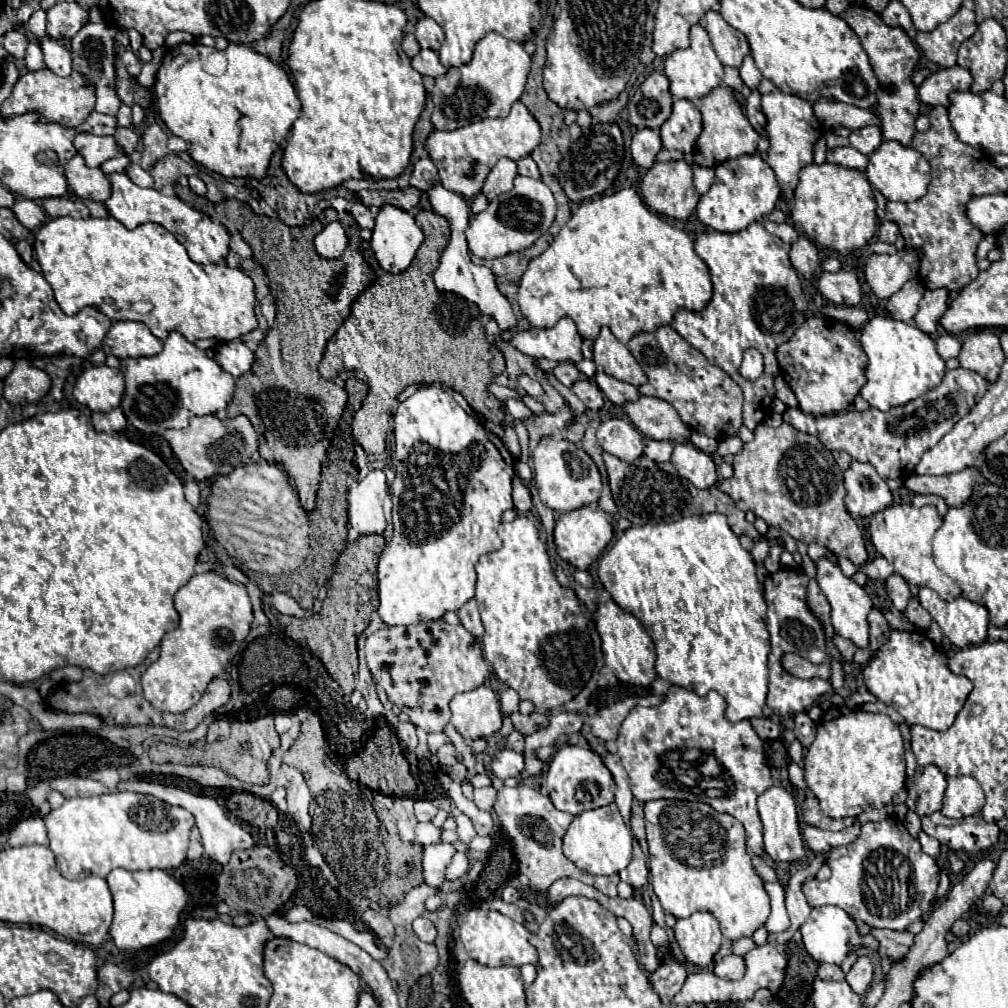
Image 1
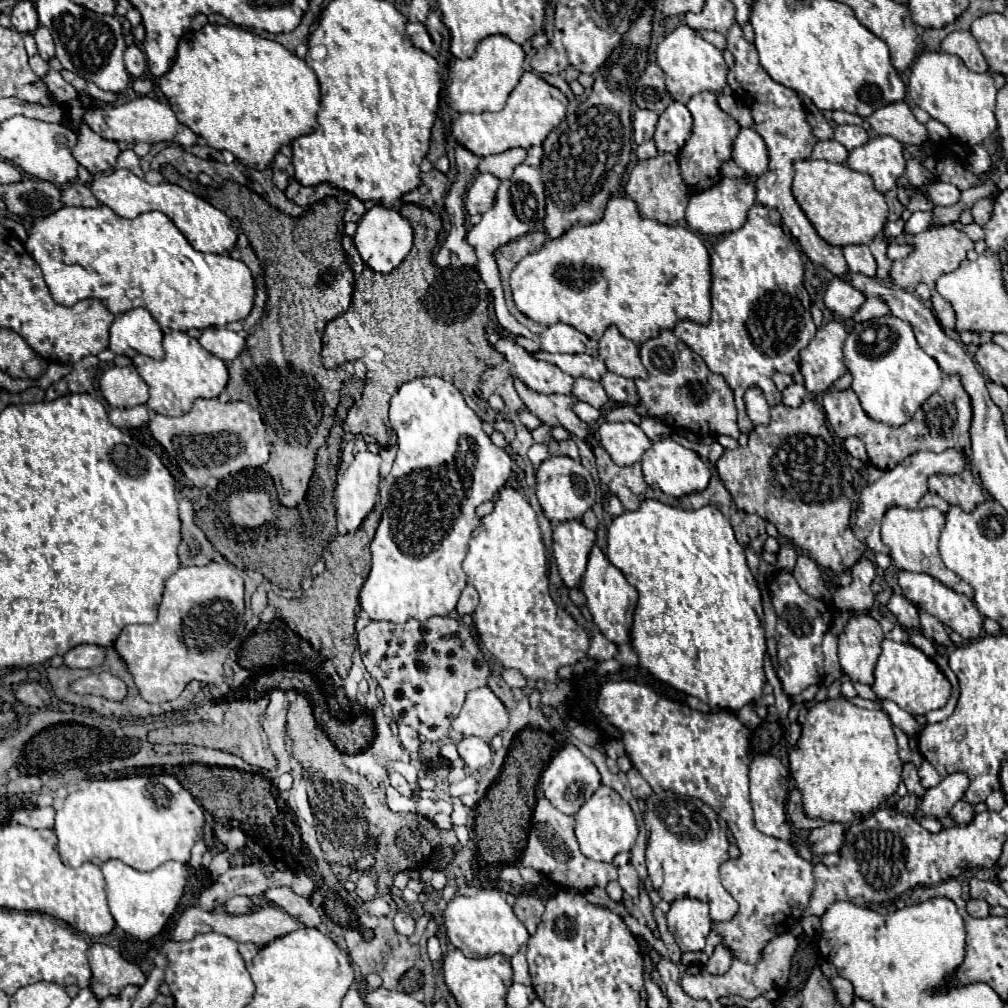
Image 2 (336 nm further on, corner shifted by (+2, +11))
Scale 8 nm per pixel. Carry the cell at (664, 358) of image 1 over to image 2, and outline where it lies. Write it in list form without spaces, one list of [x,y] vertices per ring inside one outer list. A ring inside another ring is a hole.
[[[661,330],[657,338],[649,338],[641,344],[641,360],[649,372],[647,380],[637,380],[641,404],[637,412],[663,420],[671,430],[683,428],[699,438],[721,434],[739,438],[735,396],[723,376],[711,372],[707,364],[685,342],[681,342],[671,330]]]

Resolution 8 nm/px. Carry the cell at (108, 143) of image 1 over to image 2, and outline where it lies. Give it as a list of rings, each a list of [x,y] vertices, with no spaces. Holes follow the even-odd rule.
[[[149,96],[137,98],[133,102],[127,102],[123,106],[113,108],[91,108],[85,112],[85,122],[93,132],[97,132],[103,140],[115,140],[115,142],[175,142],[181,146],[193,146],[197,140],[197,134],[193,134],[187,126],[183,126],[169,104],[157,102]]]

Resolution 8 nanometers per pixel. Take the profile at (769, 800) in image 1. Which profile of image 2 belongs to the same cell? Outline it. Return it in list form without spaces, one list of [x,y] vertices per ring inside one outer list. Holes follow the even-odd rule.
[[[771,754],[755,756],[749,768],[749,778],[751,778],[751,806],[755,812],[755,826],[767,836],[775,836],[779,840],[789,840],[791,838],[791,826],[785,814],[785,800],[789,792],[789,770],[781,764],[779,758]]]

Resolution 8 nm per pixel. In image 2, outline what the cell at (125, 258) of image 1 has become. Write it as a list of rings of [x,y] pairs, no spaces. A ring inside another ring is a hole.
[[[63,206],[57,212],[35,220],[25,248],[41,266],[53,300],[63,306],[73,306],[83,298],[99,298],[113,314],[123,314],[141,306],[151,312],[161,328],[185,332],[191,328],[205,330],[245,320],[255,300],[251,270],[241,260],[233,260],[228,254],[206,254],[195,250],[163,212],[145,212],[133,220],[127,220],[117,216],[107,206]]]

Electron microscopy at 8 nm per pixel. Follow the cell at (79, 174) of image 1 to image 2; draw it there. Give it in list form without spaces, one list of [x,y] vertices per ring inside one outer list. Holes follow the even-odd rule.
[[[81,122],[77,128],[77,144],[71,148],[71,152],[75,160],[95,176],[111,172],[121,150],[117,142],[101,140],[101,136],[97,136],[85,122]]]

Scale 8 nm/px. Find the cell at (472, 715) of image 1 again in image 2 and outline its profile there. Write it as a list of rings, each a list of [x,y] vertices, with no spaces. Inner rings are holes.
[[[489,686],[471,690],[461,714],[453,720],[453,730],[463,736],[477,736],[489,742],[507,728],[509,712]]]

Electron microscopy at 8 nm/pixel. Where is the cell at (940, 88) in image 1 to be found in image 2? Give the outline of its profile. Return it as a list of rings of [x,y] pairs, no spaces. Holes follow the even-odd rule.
[[[953,32],[943,42],[939,52],[959,56],[971,72],[987,72],[987,62],[971,32]]]

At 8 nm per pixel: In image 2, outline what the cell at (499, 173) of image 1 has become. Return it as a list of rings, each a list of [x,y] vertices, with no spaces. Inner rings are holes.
[[[477,174],[471,188],[467,190],[467,198],[465,198],[465,210],[469,214],[483,214],[493,206],[495,200],[495,192],[499,188],[501,180],[493,174]]]

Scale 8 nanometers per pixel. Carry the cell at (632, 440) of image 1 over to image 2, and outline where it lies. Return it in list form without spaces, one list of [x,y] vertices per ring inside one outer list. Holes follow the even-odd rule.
[[[603,422],[597,436],[617,466],[631,466],[639,462],[651,448],[651,440],[633,422]]]

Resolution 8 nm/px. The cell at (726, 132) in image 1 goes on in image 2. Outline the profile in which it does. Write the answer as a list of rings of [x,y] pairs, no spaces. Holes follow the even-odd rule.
[[[701,92],[701,94],[693,96],[687,102],[687,108],[693,116],[693,134],[685,142],[683,150],[679,152],[679,164],[681,164],[681,176],[683,176],[685,184],[689,186],[689,190],[693,194],[697,194],[697,192],[713,186],[721,178],[719,166],[731,158],[731,146],[733,146],[741,126],[733,116],[729,116],[727,112],[721,110],[715,92]]]

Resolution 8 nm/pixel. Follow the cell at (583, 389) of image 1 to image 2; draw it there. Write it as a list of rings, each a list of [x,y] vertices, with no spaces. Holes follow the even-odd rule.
[[[577,378],[575,386],[573,386],[573,396],[581,402],[591,404],[593,408],[601,408],[603,404],[607,404],[607,392],[599,382],[593,382],[589,378]]]

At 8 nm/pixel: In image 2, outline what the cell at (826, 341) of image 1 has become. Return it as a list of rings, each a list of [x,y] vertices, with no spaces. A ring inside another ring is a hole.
[[[831,320],[823,324],[815,338],[801,350],[801,374],[803,384],[809,392],[821,394],[833,386],[837,378],[847,372],[843,364],[843,342],[847,338],[847,330],[843,322]]]

